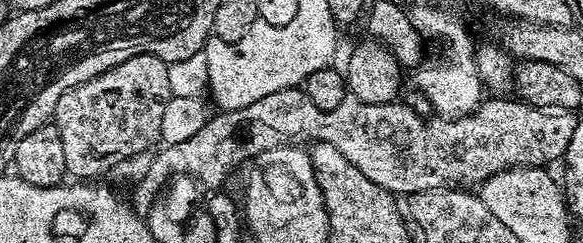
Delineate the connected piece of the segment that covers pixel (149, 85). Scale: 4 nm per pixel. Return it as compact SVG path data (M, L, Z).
M152 55L129 57L129 61L111 67L105 73L61 93L61 101L57 101L55 106L53 122L61 133L61 146L65 149L68 176L79 181L94 180L102 171L109 170L114 163L119 163L122 159L131 159L142 151L150 152L160 142L163 105L173 96L167 68L168 64L162 63Z

